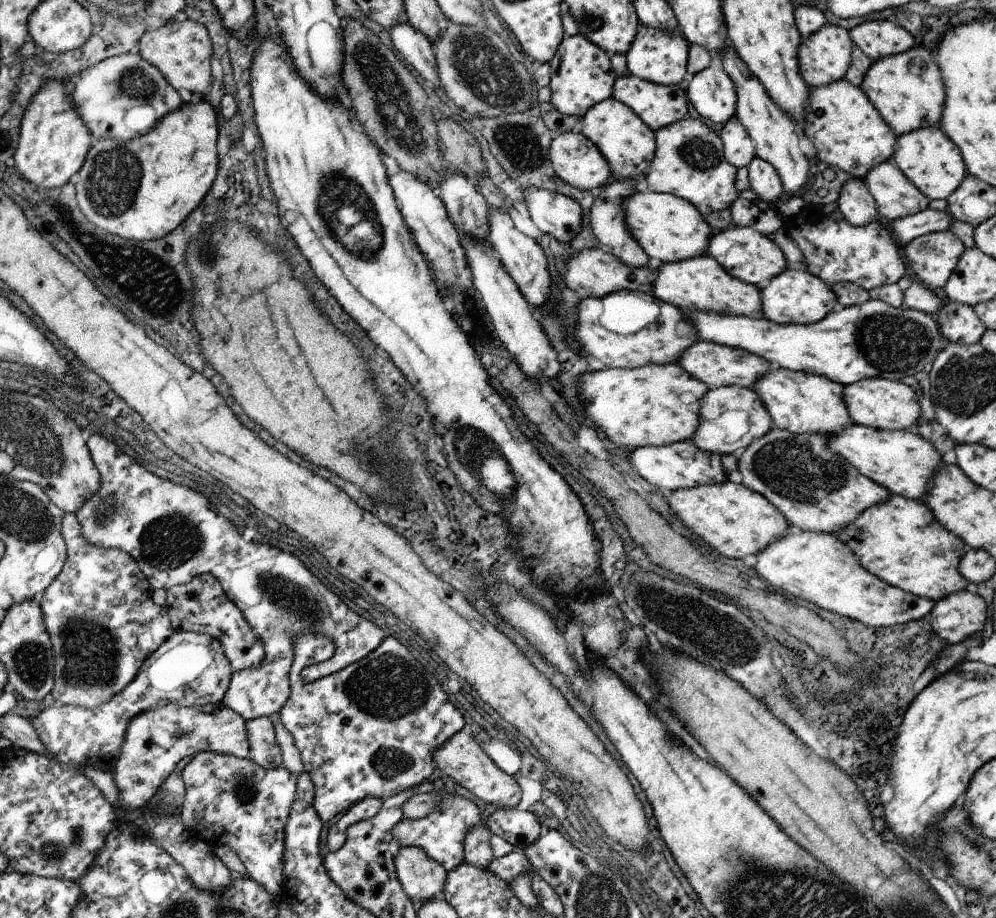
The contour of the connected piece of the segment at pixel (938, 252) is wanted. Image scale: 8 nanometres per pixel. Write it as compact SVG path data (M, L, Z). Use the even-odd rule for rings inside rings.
M948 229L911 240L904 248L904 256L910 272L918 274L917 281L934 292L948 282L965 249Z

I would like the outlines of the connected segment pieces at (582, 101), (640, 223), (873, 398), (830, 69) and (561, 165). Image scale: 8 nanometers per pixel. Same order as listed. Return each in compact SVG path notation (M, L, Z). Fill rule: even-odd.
M583 34L565 36L558 52L550 60L551 103L558 112L566 116L582 118L592 106L612 96L616 73L610 64L611 56L590 42Z
M637 190L624 198L622 210L626 214L628 230L649 256L652 264L682 262L688 258L704 256L714 231L708 226L703 214L690 202L670 193Z
M867 378L844 386L844 402L852 423L866 425L876 429L906 431L912 428L920 418L920 404L916 392L908 384L885 378Z
M824 24L822 28L812 32L810 37L804 38L798 48L798 68L802 80L810 87L824 86L830 82L844 79L846 70L852 62L852 50L855 48L849 31L837 25Z
M570 131L552 139L549 154L557 176L574 188L583 191L602 188L611 176L604 155L582 133Z

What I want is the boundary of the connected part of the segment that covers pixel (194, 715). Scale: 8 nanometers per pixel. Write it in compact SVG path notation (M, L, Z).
M224 701L202 707L166 703L139 713L127 727L123 753L111 769L119 789L121 809L129 811L148 806L160 786L174 773L180 760L204 751L249 758L247 721L243 715L228 708Z

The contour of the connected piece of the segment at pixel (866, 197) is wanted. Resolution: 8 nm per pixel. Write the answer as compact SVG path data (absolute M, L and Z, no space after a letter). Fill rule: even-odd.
M854 177L842 186L836 204L852 226L866 226L872 220L880 220L874 197L860 178Z

